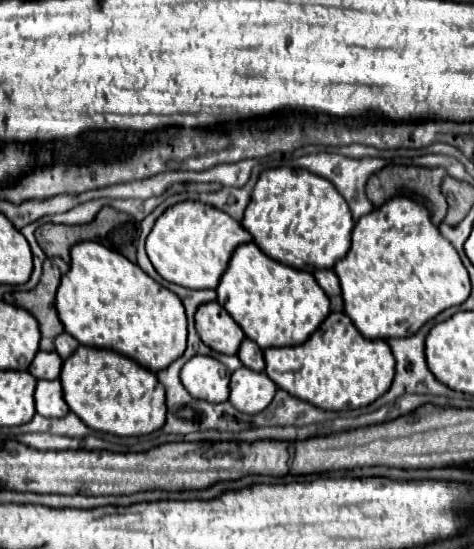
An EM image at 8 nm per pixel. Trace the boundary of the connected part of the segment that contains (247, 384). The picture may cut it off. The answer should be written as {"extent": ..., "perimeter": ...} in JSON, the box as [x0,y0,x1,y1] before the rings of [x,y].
{"extent":[229,368,277,414],"perimeter":[[[249,368],[235,370],[229,388],[231,388],[229,402],[235,408],[239,408],[239,412],[245,414],[263,412],[277,392],[277,386],[269,380],[267,374],[253,372]]]}

